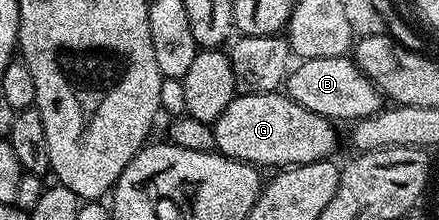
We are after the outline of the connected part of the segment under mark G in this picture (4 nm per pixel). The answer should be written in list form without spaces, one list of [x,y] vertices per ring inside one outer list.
[[[281,91],[235,95],[234,100],[228,102],[228,110],[220,114],[212,127],[215,149],[222,155],[269,170],[329,160],[338,144],[338,132],[334,129],[337,127],[332,121],[306,110]]]

